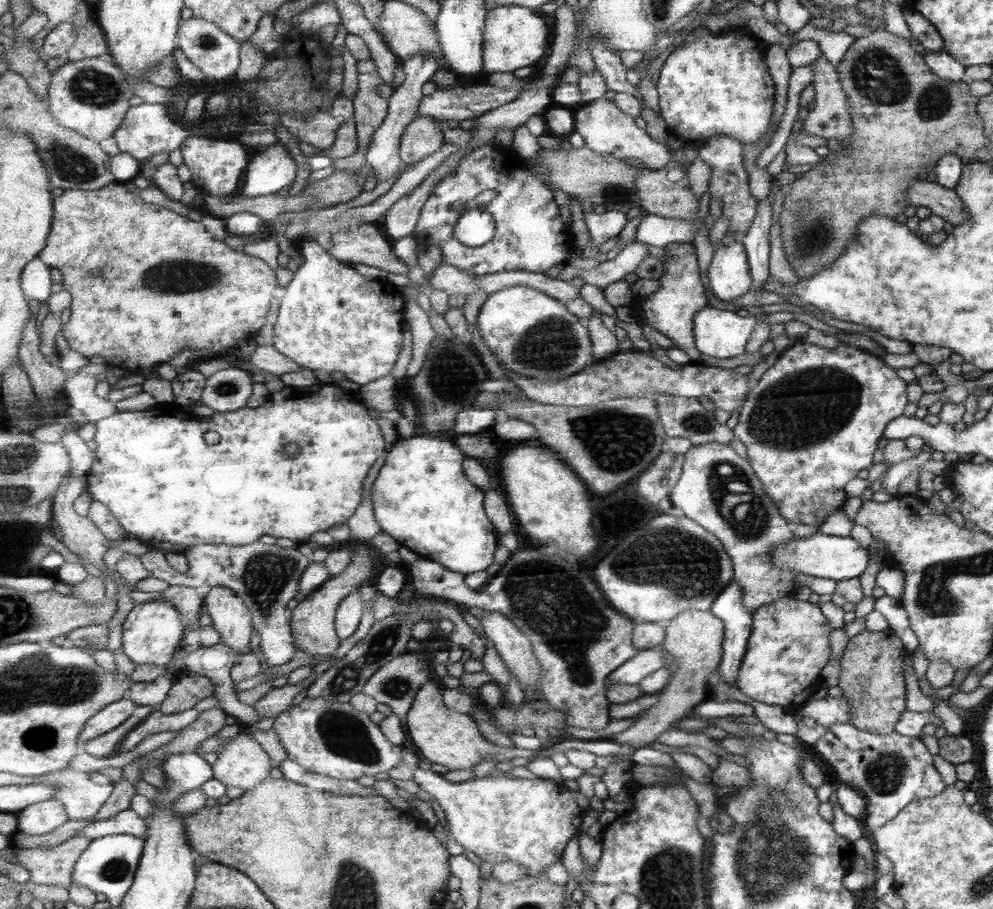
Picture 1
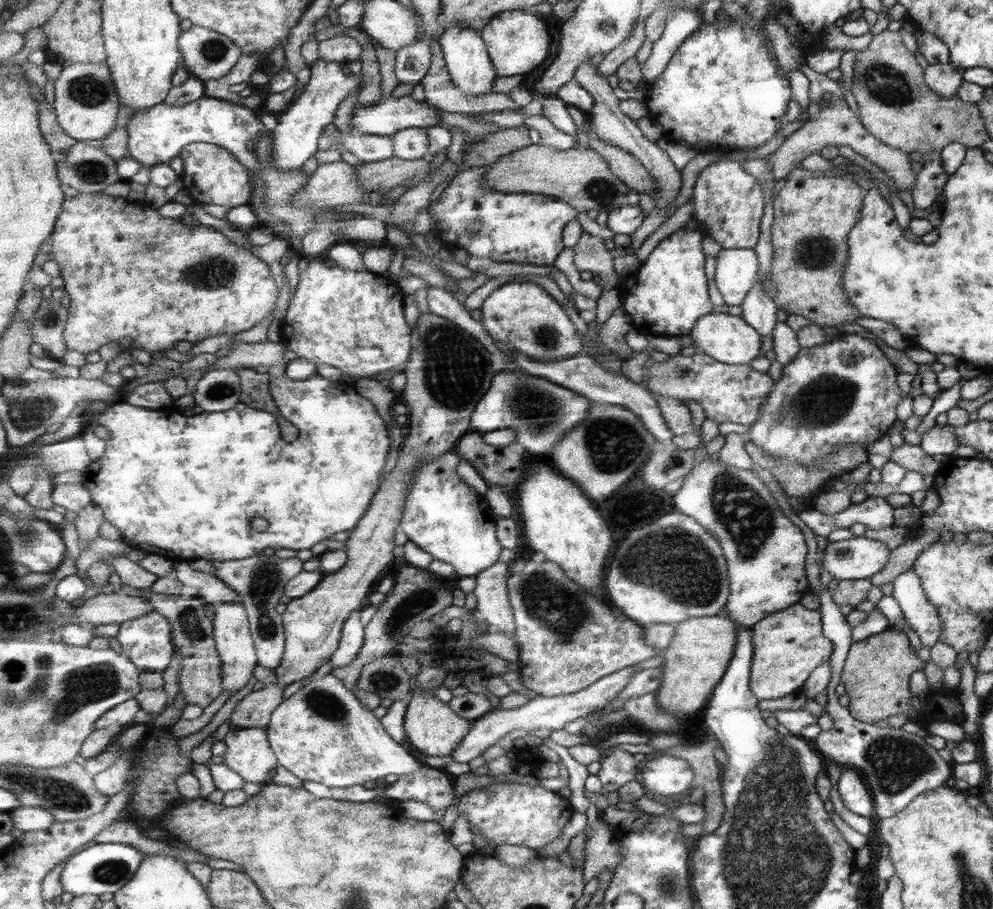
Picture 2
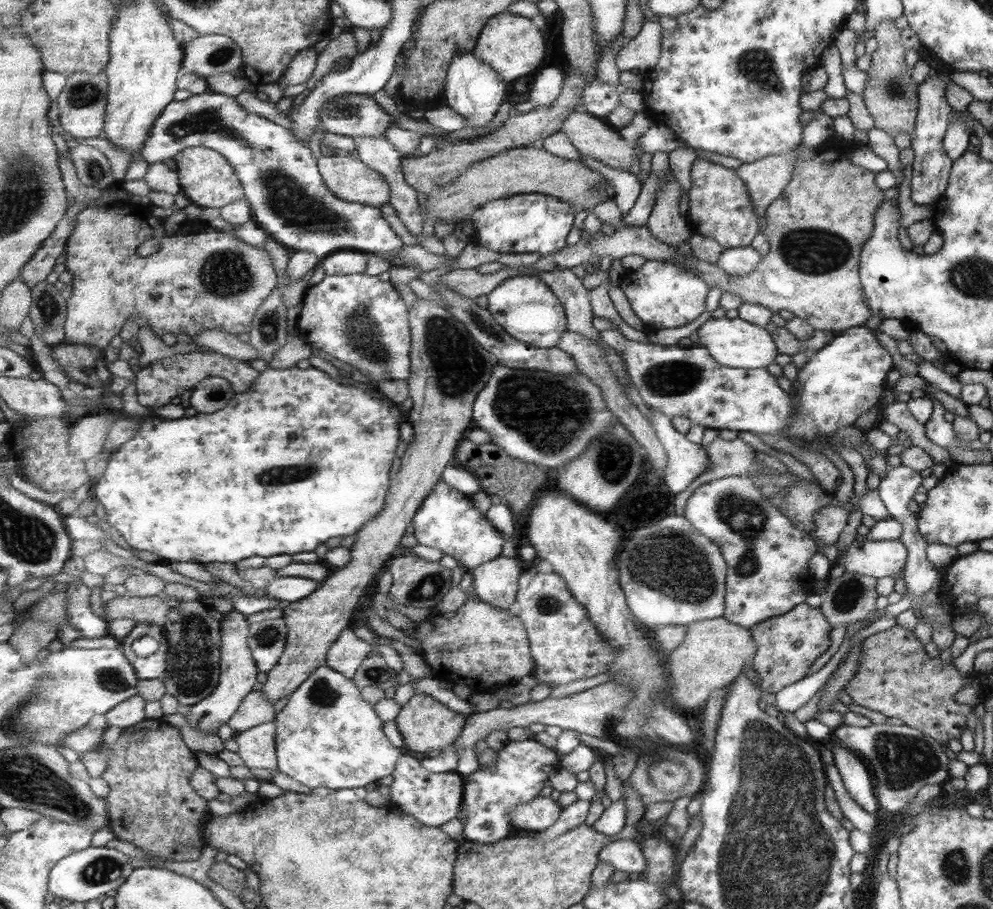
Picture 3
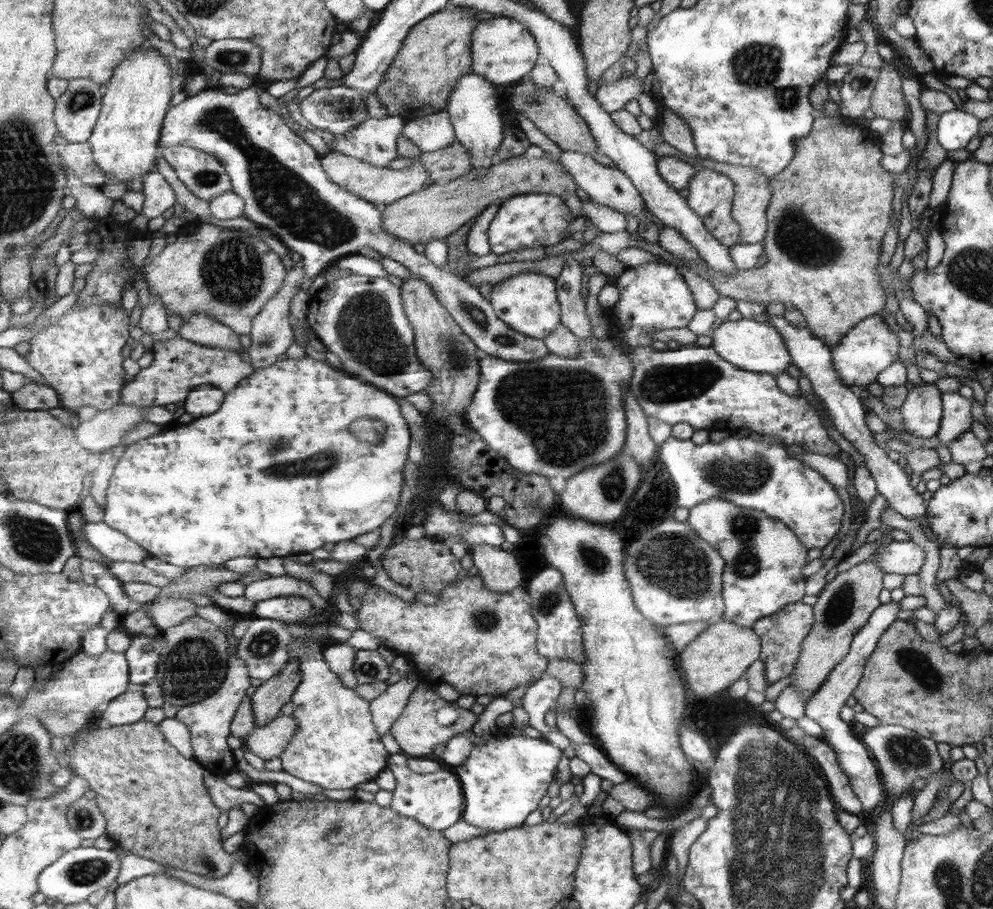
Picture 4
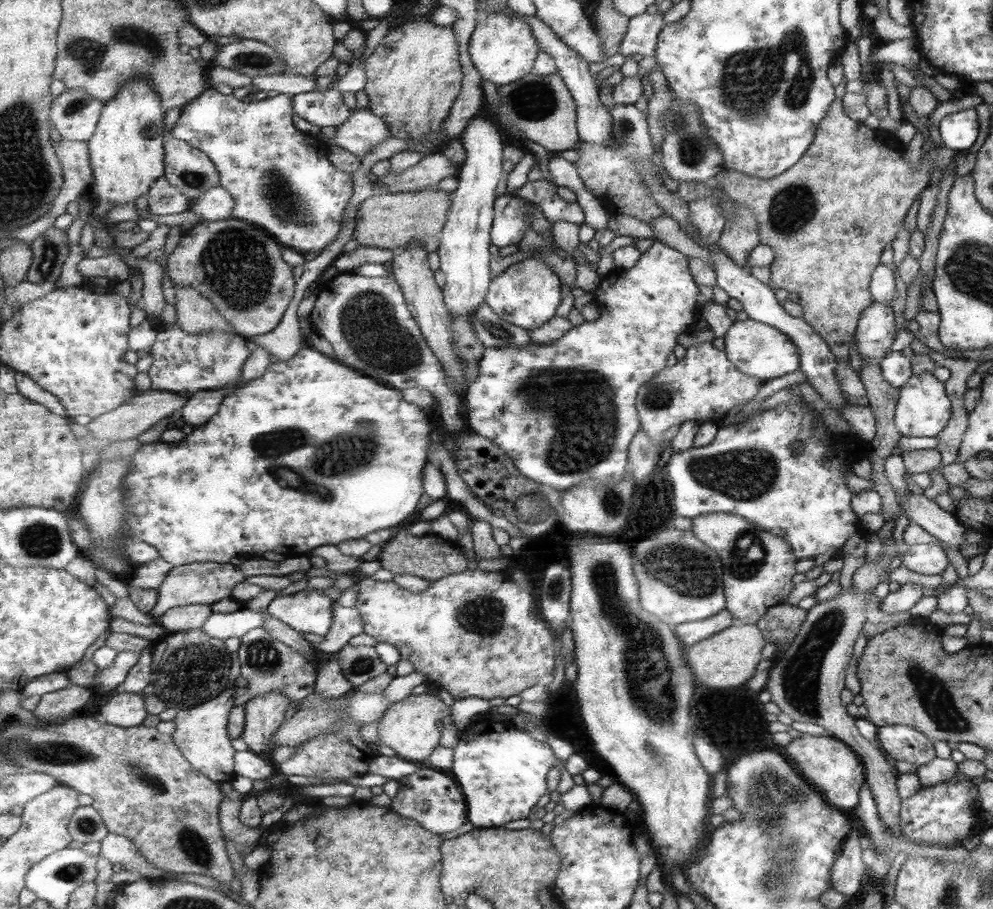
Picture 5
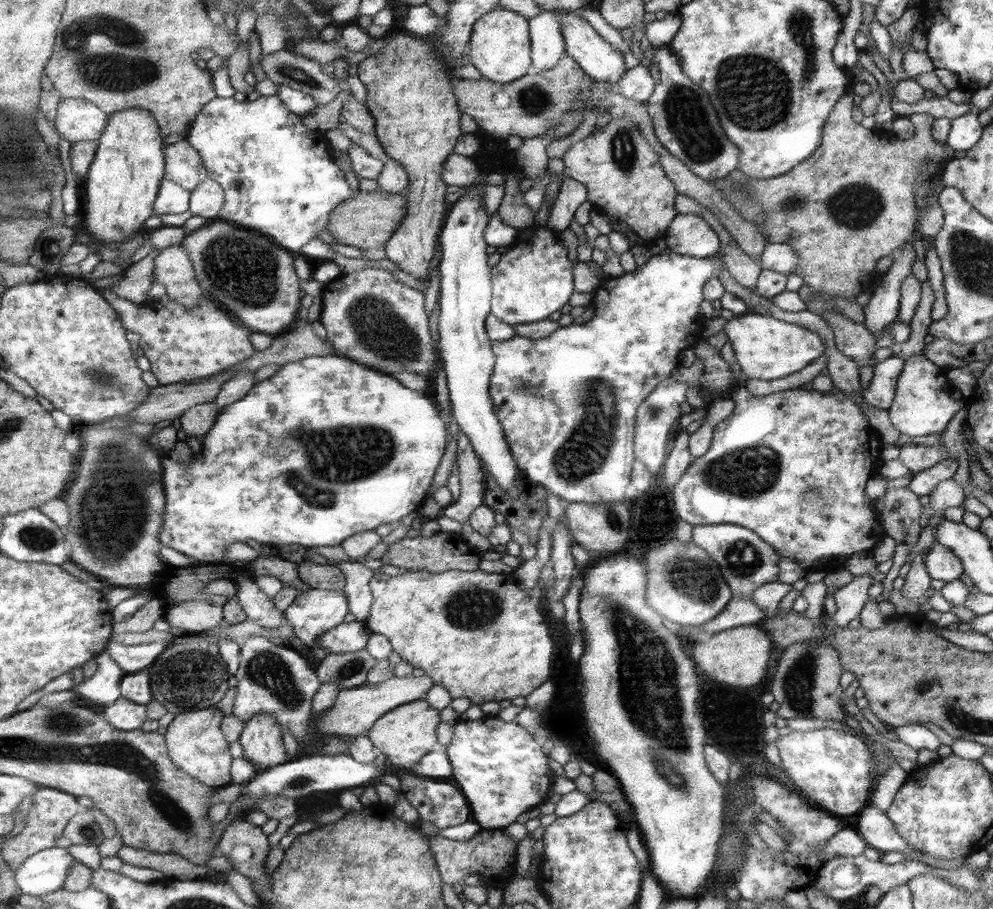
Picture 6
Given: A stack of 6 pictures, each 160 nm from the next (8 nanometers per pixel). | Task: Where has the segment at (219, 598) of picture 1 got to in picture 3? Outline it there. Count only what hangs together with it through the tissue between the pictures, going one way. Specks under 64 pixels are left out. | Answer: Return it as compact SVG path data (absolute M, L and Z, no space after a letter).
M235 610L227 612L223 615L222 630L223 646L220 662L222 673L219 686L209 698L193 706L192 712L187 716L195 728L206 733L216 733L219 726L228 724L230 718L242 706L246 696L253 692L253 686L257 684L257 674L260 672L254 654L249 648L250 624L246 615Z

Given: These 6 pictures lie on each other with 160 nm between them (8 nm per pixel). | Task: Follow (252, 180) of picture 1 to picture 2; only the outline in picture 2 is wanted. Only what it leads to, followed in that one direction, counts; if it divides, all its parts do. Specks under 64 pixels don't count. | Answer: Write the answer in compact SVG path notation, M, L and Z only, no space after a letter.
M317 59L311 65L312 78L305 91L291 105L285 113L277 118L277 126L271 132L273 163L281 171L297 171L301 166L311 160L319 150L319 139L323 136L323 130L327 124L335 125L335 117L338 106L353 92L359 94L363 84L363 73L343 74L342 64L339 62L325 62Z

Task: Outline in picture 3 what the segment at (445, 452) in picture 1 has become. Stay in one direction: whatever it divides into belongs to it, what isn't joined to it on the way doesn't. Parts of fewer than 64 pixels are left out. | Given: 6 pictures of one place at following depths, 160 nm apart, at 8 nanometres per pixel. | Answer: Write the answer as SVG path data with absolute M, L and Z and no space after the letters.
M443 478L434 490L431 496L427 496L425 504L419 508L412 522L413 535L418 545L438 548L443 554L455 558L461 567L470 572L502 556L503 544L507 540L486 518L486 514L475 508L469 494L459 492L458 488L453 488Z

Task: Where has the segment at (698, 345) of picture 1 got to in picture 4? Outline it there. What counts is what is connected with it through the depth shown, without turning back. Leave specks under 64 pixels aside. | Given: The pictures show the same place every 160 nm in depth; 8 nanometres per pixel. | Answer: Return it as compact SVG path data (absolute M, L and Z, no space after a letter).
M739 319L736 321L723 320L717 328L709 332L710 347L718 353L723 360L735 365L735 368L749 372L764 372L776 377L777 373L785 372L789 366L790 353L780 334L767 323L760 323L752 319Z

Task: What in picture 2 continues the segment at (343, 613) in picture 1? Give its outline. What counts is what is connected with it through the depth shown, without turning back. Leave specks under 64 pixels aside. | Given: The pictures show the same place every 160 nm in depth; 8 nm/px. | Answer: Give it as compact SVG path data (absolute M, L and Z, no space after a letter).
M361 608L354 610L343 625L343 635L339 649L330 660L333 668L351 664L357 653L365 646L366 626L361 622Z

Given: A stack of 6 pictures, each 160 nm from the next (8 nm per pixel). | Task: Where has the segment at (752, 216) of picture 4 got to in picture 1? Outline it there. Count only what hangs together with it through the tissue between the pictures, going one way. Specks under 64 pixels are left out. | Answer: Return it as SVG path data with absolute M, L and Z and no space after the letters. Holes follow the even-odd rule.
M819 54L813 64L814 109L808 120L802 122L801 131L824 139L846 141L852 133L845 95L838 82L836 70L829 66L825 56ZM914 178L907 190L907 198L915 207L926 207L933 215L940 216L952 226L967 222L969 213L955 191L939 186L936 182Z

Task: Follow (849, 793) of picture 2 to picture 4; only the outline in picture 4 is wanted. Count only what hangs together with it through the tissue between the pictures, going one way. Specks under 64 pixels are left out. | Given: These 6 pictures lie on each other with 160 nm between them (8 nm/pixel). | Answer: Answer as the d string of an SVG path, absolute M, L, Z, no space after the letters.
M891 600L889 603L881 603L873 610L864 626L851 638L851 646L849 646L847 654L835 664L827 676L824 676L820 685L810 694L804 704L804 715L821 727L819 739L827 743L829 748L834 749L839 768L849 778L851 788L861 801L865 811L875 808L877 804L886 800L886 796L870 754L864 748L864 744L857 739L851 725L840 719L839 713L845 705L845 700L851 696L860 681L865 663L874 651L881 634L885 632L891 622L895 621L895 615L899 611L896 604L897 602Z

